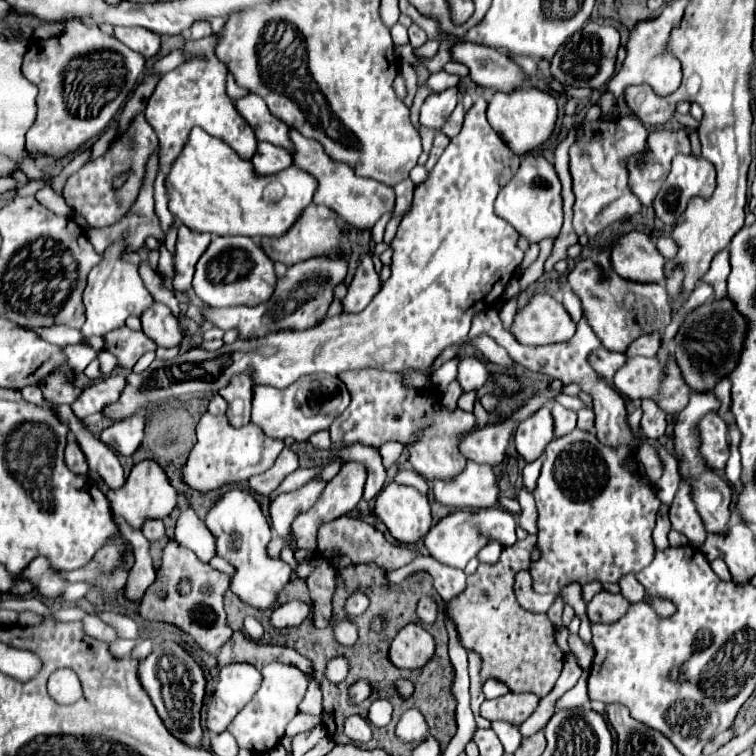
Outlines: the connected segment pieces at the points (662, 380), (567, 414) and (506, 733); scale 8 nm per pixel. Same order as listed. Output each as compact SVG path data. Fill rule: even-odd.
M633 357L627 359L627 363L617 371L613 385L619 393L627 395L629 399L655 399L657 405L671 415L677 415L687 407L687 401L691 397L691 389L687 389L687 383L683 381L683 375L679 375L679 365L675 365L675 357L667 357L667 363L661 365L657 357Z
M555 403L551 413L553 413L553 421L555 421L555 437L563 437L571 429L575 429L575 411L569 411L563 405Z
M495 721L495 723L493 723L493 731L497 733L506 752L508 751L508 753L513 754L517 750L522 739L517 727L513 727L513 725L509 725L509 723Z

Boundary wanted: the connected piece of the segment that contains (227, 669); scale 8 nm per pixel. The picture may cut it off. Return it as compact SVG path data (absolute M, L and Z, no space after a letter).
M247 663L225 665L207 709L207 729L211 733L223 733L233 717L251 701L259 685L261 673L257 667Z

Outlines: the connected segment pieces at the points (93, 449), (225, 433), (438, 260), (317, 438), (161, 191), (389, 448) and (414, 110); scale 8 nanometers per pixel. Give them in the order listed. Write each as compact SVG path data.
M59 405L55 407L55 411L59 413L61 421L65 421L71 429L71 433L77 437L87 463L89 463L89 471L97 473L111 489L121 487L125 483L123 477L123 469L119 465L119 459L115 455L115 451L111 447L107 447L105 443L101 443L97 437L93 437L81 423L79 417L75 417L75 413L71 411L69 405Z
M205 413L197 423L197 443L181 469L183 483L199 493L209 493L229 483L247 481L253 475L265 473L283 447L285 443L281 439L269 439L259 427L235 429L229 425L225 415L215 417Z
M479 97L465 113L461 133L451 139L437 165L429 171L427 179L415 187L413 207L403 215L397 235L391 243L391 277L365 311L357 315L335 315L303 331L277 331L269 333L267 337L255 337L249 341L237 339L233 345L223 345L219 351L189 349L187 353L181 353L169 361L155 359L143 373L127 375L127 385L121 391L121 397L115 403L105 405L103 417L111 421L123 421L133 417L135 413L143 413L149 403L157 403L169 397L203 391L217 393L231 381L233 375L239 375L243 371L251 371L251 377L257 383L277 389L289 387L303 375L339 375L357 367L379 367L395 373L403 373L405 369L415 367L427 373L435 357L447 345L467 341L473 315L493 307L495 299L503 295L509 279L513 277L515 267L523 261L523 251L517 247L519 233L515 233L515 229L507 221L499 219L493 211L499 189L503 189L503 185L507 185L507 181L513 177L515 169L519 169L519 157L507 147L507 143L495 133L495 129L491 129L485 111L487 101Z
M329 429L325 431L319 431L319 433L313 433L309 437L309 441L317 447L317 449L329 449L331 447L331 439L329 439Z
M159 169L153 187L155 187L155 213L157 213L157 217L161 219L163 231L167 233L175 217L171 215L171 211L169 211L169 207L167 207L167 187L165 187L165 179L167 179L167 173L165 173L163 169Z
M391 441L391 443L381 445L381 447L379 447L379 453L381 453L381 457L383 457L383 465L389 469L389 467L401 457L401 453L403 453L403 445Z
M417 85L417 93L415 93L415 99L413 99L413 105L411 105L411 123L413 127L419 131L419 109L421 109L421 103L423 99L427 99L431 93L431 89L427 85Z

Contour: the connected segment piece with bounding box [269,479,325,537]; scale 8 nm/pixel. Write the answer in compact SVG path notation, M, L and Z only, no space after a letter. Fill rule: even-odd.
M309 481L297 491L291 493L281 493L269 503L269 515L271 515L271 527L275 529L277 535L281 537L291 537L291 523L293 519L311 509L313 503L319 499L321 491L325 487L325 481Z

